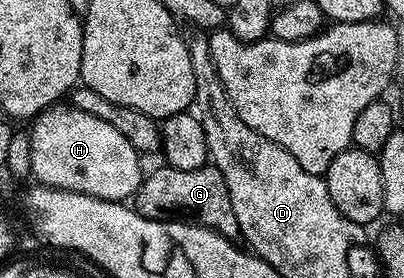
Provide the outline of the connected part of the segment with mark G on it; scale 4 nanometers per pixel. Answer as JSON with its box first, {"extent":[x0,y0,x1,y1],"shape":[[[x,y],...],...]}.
{"extent":[134,163,240,241],"shape":[[[211,163],[194,171],[163,168],[149,172],[136,188],[134,208],[138,215],[155,221],[191,221],[214,230],[227,241],[236,241],[240,237],[238,219],[234,216],[234,203],[230,203],[230,191],[226,191],[226,179],[222,179],[222,171],[218,171]]]}

